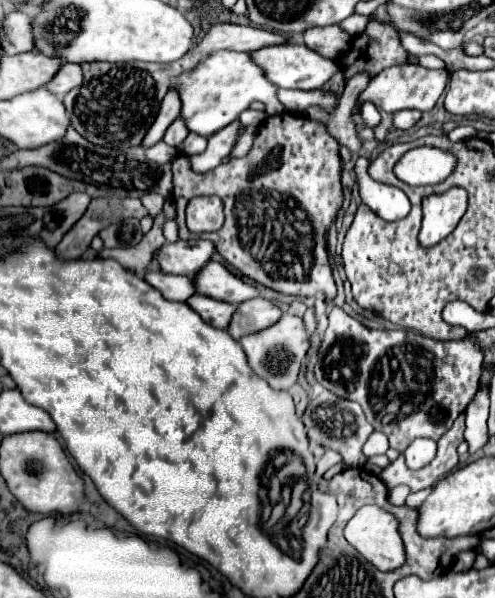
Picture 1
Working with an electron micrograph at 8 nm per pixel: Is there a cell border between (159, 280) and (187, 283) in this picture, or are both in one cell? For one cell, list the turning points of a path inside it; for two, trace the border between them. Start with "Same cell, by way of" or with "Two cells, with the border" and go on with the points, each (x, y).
Same cell, by way of (173, 283)

